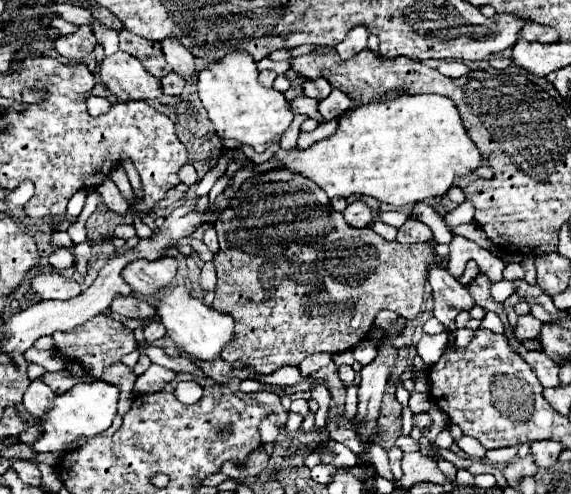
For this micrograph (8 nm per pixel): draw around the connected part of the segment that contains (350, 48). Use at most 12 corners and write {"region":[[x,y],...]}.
{"region":[[354,27],[336,45],[342,61],[366,49],[366,27]]}

